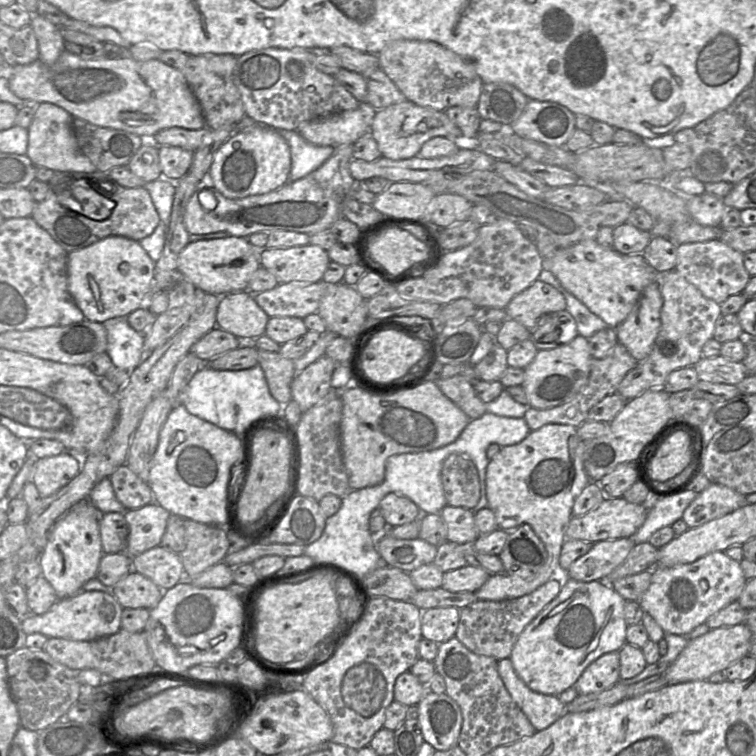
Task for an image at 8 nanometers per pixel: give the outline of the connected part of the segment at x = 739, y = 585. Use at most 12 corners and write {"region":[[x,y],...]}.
{"region":[[716,551],[655,566],[639,604],[683,635],[737,601],[740,562]]}

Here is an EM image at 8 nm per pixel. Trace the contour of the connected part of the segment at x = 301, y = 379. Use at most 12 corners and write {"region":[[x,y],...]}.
{"region":[[323,355],[291,384],[302,413],[331,392],[337,365]]}

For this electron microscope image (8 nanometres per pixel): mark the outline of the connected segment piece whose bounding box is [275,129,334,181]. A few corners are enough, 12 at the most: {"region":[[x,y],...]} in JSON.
{"region":[[275,129],[289,144],[289,181],[319,168],[331,146],[306,141],[298,131]]}

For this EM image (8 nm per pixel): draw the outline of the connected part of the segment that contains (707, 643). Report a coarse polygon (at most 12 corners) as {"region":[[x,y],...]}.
{"region":[[744,623],[689,641],[667,684],[708,680],[749,655]]}

